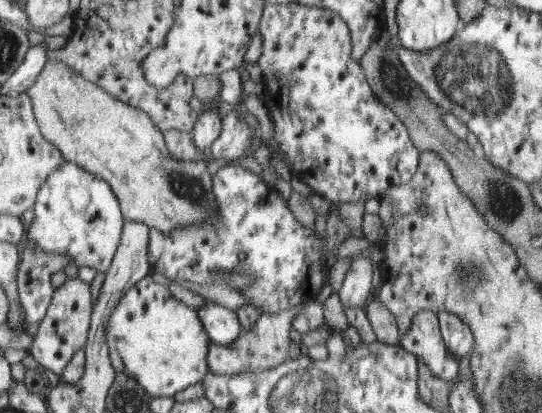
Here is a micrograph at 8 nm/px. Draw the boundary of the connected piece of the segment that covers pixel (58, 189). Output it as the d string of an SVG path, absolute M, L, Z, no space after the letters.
M64 161L39 188L34 208L34 221L25 235L30 244L48 254L67 255L78 268L88 266L106 272L111 267L126 219L119 198L103 178L76 163Z

